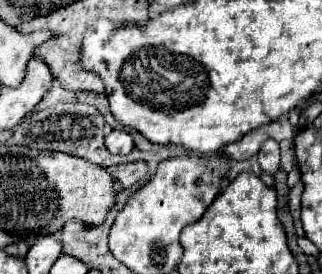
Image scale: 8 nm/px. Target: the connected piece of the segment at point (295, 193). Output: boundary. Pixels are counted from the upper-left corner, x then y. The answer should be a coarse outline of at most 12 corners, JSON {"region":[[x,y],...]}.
{"region":[[303,182],[295,184],[289,194],[289,210],[295,220],[301,214]]}

